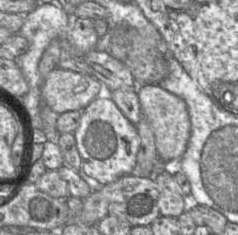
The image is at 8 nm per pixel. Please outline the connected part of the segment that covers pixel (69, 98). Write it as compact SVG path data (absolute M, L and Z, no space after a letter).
M54 68L41 85L41 100L55 114L60 115L69 111L84 110L95 98L105 93L105 89L97 79L88 74Z

